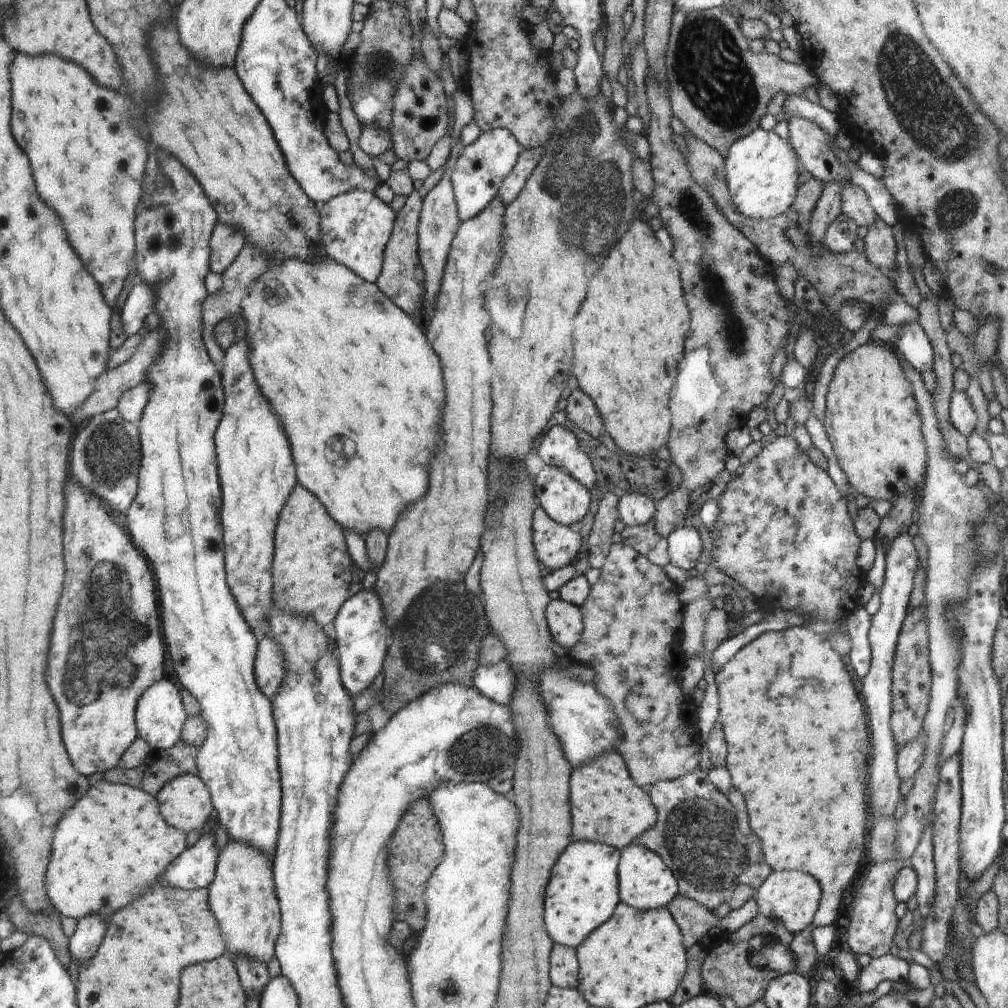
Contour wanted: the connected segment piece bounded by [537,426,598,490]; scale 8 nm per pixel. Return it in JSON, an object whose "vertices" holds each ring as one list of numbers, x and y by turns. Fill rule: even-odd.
{"vertices":[[554,426,541,438,537,454,548,466,570,472,588,490,596,487,598,477,590,457,580,449,579,440,567,426]]}

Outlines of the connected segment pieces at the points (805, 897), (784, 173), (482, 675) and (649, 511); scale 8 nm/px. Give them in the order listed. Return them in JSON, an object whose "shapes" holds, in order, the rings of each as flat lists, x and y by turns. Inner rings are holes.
{"shapes":[[[771,871,764,882,755,889,758,912,780,921,793,935,811,926,822,896,822,887,816,877,804,871]],[[761,128,739,138,731,146,724,159,725,179,731,201,740,214,751,219,768,220,782,215,782,212,786,212,790,204,795,202,798,160,792,149,793,146,782,140,773,130,765,131]],[[506,658,490,666,479,664,474,669,471,680,472,685,483,695,501,705,510,706,517,684,517,674]],[[638,493,622,495,617,504,619,518,626,527,643,525,652,520,655,507,656,504,652,498]]]}

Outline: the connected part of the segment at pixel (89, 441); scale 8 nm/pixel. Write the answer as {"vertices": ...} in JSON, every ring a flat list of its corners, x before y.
{"vertices":[[112,409,93,418,78,434,73,446,72,474,120,512,128,514,140,490,144,458,141,426,129,421,120,409]]}

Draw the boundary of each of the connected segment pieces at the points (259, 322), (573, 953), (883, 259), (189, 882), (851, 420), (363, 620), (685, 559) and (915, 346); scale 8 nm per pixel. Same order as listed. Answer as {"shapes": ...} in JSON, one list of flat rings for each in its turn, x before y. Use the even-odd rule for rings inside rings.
{"shapes":[[[286,257,279,265,268,267,256,280,248,286,246,294,241,300,241,314,246,323,247,345,249,346,251,369,256,370,256,386,260,386,260,392,264,394,268,404,279,422,284,424,288,442,291,445,291,453,294,455,295,475,298,484,307,487,316,498,323,503,326,512,335,519,343,529,354,529,356,536,365,538,365,534,372,529,386,530,387,536,394,530,398,514,404,506,410,502,422,498,428,488,428,474,426,464,435,453,439,445,439,424,443,417,443,406,446,404,446,387,442,386,442,363,431,344,426,344,424,332,402,312,402,309,391,298,380,290,376,283,368,282,360,278,355,271,345,267,335,259,324,257,308,262,294,257],[340,438,342,442,354,444,354,454,344,464,330,462,328,458,328,446,332,446,328,440]],[[555,943,551,950,550,977,555,987,577,989,580,981,578,950]],[[878,217,874,224,868,227,864,240,867,259,884,276,890,277,896,254,896,243,891,226,888,226,887,223]],[[210,832,202,835,199,841,192,845,178,860,167,870,160,884,165,887,178,887,181,889,208,889,214,882,219,867,221,850,218,848,216,833]],[[860,345,845,354,826,390,823,427,839,465,857,494,894,502,925,478,926,447,919,404,898,356,886,345]],[[374,586,360,590,344,601,332,627,335,630,336,656,339,662,341,683,352,696,369,689,380,671,390,643,389,626,385,623,383,604]],[[683,525,667,536,669,563,682,570,690,570,696,566,698,558,702,556,702,542,700,536,690,525]],[[918,321,903,324,894,344,906,362,917,371,933,370,934,349]]]}

